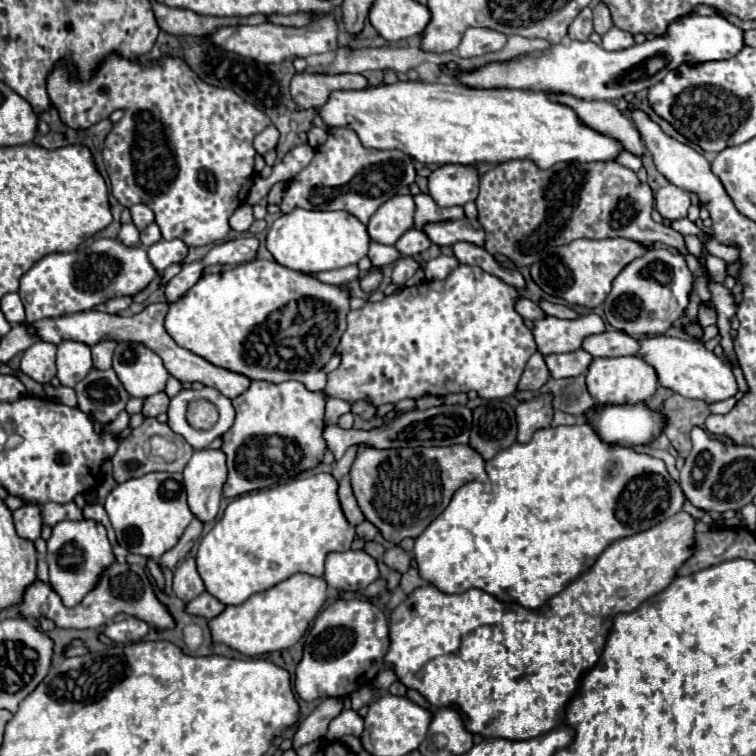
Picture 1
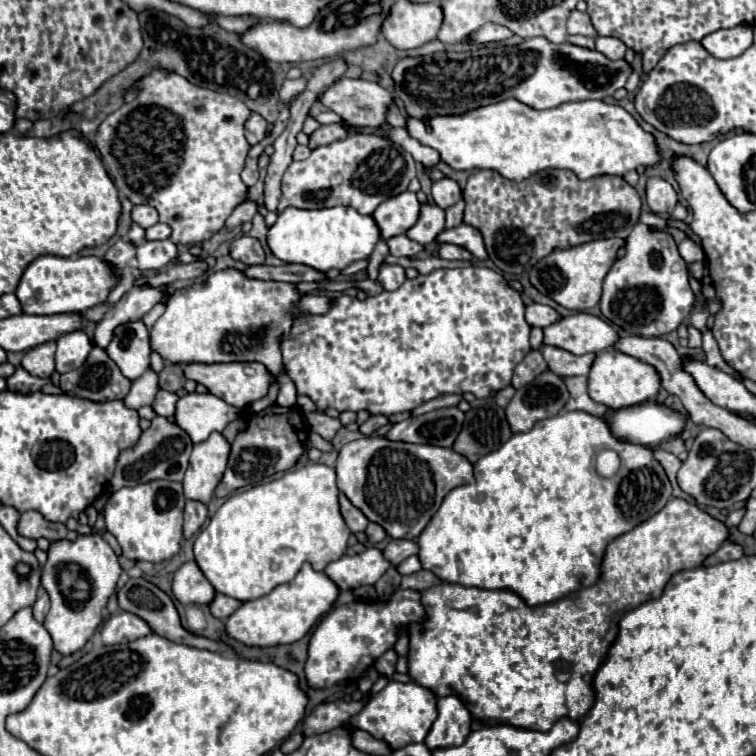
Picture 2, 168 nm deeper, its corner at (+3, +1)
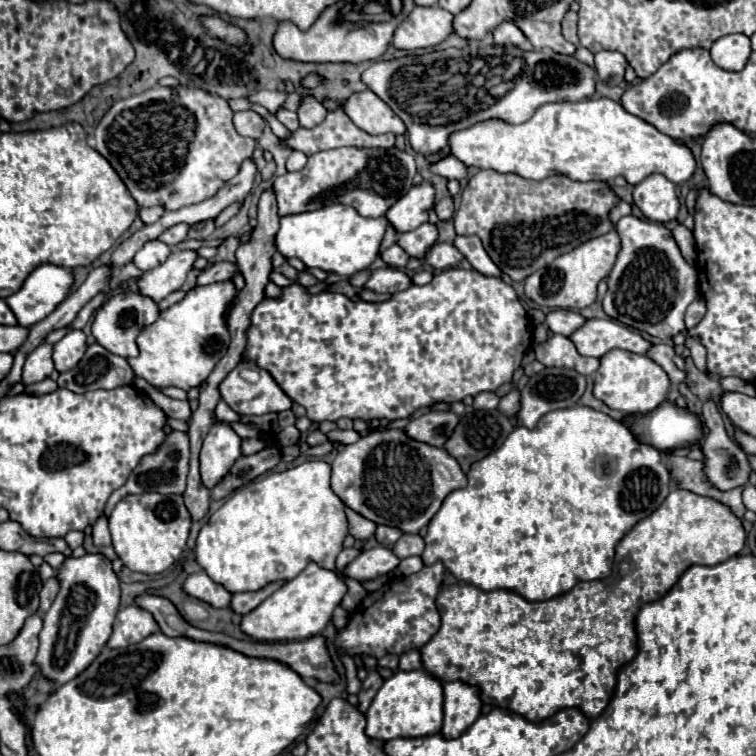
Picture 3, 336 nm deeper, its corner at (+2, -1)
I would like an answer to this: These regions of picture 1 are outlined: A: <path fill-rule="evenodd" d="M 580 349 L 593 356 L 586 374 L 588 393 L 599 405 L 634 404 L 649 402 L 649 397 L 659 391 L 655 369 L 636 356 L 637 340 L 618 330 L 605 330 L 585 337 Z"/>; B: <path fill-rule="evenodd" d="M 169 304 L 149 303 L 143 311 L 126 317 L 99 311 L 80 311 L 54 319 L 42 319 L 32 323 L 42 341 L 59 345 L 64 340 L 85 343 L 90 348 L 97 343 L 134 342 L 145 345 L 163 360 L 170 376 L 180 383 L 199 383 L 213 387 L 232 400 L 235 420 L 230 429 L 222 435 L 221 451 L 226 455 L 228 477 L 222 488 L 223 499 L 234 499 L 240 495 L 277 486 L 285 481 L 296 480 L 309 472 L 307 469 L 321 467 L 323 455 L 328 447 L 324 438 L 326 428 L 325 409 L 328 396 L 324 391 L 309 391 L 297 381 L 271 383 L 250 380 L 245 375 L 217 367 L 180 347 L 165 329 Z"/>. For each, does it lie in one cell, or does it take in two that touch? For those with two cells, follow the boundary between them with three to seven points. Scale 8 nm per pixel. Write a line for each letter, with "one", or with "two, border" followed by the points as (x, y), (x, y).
A: two, border (635, 356), (627, 354), (595, 356), (593, 358)
B: two, border (251, 380), (246, 389), (232, 400)

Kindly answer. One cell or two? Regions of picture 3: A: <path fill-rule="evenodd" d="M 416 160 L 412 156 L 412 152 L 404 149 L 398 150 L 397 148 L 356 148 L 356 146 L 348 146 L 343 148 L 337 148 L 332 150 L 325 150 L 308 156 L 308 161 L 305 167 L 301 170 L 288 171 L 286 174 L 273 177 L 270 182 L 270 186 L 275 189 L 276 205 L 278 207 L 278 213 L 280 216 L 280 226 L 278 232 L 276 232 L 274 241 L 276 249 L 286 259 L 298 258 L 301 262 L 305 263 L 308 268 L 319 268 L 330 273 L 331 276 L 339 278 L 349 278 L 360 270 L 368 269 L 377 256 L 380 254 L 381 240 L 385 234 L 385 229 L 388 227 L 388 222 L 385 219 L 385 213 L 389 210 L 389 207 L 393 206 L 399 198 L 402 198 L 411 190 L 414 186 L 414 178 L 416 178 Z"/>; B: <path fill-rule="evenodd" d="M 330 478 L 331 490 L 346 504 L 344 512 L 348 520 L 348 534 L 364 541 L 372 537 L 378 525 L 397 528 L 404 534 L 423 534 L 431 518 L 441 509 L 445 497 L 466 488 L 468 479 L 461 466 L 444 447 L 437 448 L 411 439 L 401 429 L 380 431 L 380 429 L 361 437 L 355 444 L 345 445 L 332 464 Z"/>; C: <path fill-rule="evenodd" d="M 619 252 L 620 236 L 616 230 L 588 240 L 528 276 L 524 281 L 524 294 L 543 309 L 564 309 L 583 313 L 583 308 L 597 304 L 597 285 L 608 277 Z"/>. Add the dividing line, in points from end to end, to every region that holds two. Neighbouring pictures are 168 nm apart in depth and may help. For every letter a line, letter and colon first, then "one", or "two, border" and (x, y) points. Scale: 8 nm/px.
A: two, border (280, 217), (285, 214), (317, 209), (332, 203), (350, 205), (365, 216), (383, 217)
B: two, border (346, 507), (354, 509), (377, 525)
C: one

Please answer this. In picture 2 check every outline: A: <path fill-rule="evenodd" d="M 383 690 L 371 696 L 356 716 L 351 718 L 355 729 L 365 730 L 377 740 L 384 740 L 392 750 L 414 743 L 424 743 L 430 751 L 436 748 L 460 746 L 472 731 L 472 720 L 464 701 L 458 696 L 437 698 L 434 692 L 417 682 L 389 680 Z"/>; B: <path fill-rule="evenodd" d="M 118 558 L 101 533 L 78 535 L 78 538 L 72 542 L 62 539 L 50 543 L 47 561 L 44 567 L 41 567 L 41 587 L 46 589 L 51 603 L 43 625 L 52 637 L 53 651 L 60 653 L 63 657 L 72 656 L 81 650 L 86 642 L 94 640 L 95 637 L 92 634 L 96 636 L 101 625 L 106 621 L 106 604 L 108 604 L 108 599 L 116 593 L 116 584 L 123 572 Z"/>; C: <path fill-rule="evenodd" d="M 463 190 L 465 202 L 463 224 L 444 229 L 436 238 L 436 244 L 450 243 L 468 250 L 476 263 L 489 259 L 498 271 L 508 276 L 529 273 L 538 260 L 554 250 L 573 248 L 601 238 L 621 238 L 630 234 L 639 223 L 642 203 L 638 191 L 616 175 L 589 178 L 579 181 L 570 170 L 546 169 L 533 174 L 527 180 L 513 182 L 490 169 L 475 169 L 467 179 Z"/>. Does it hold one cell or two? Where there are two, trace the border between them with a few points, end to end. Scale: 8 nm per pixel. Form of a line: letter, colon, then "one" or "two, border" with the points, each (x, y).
A: two, border (437, 698), (437, 715), (429, 727), (429, 732), (423, 739), (423, 742)
B: one
C: two, border (463, 223), (472, 225), (481, 234), (488, 258)

